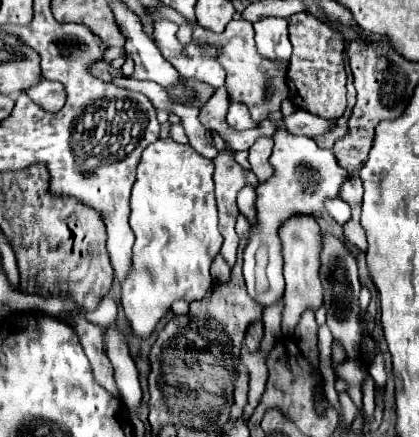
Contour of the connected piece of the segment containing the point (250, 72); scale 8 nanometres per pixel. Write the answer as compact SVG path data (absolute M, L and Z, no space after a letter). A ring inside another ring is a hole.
M233 18L223 34L215 34L215 32L207 32L205 28L199 28L197 24L193 24L193 36L199 40L205 40L209 44L215 44L221 50L221 66L227 72L227 92L229 92L229 100L235 102L243 102L247 104L253 120L261 122L265 120L265 116L273 110L281 108L281 102L287 98L287 84L285 84L285 64L279 62L271 62L271 60L263 60L257 50L255 50L255 40L253 40L253 24L249 24L243 18ZM265 84L273 86L273 96L269 100L265 100Z

